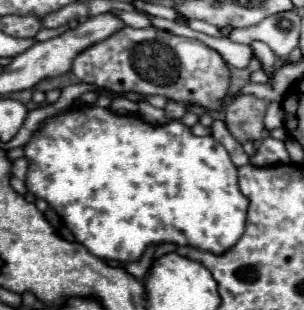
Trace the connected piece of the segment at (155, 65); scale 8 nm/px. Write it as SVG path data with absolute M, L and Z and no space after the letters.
M154 26L136 30L122 28L114 36L98 42L78 54L72 72L80 82L94 84L112 92L158 94L184 104L198 104L206 110L218 110L228 96L228 66L224 58L200 40L180 38Z

